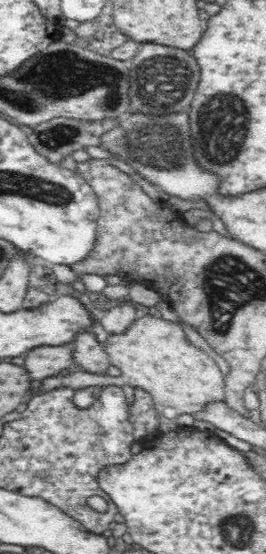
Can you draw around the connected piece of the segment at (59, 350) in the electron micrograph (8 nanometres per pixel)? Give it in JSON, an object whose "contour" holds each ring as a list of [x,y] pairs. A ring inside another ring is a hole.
{"contour":[[[69,345],[39,346],[24,355],[24,368],[32,379],[57,376],[73,366],[73,349]]]}

